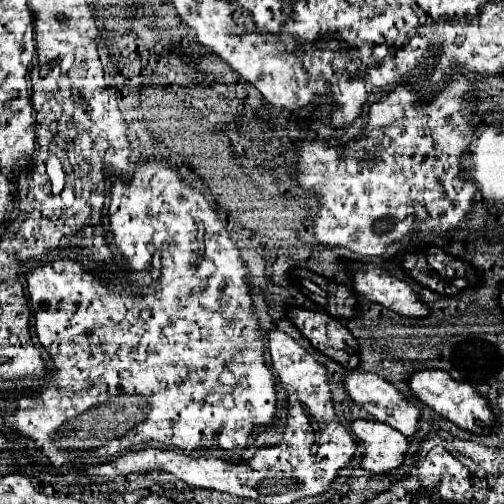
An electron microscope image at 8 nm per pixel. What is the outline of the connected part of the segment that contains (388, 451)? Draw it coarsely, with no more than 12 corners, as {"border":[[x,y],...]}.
{"border":[[373,419],[351,431],[365,447],[361,469],[389,473],[403,463],[407,437]]}

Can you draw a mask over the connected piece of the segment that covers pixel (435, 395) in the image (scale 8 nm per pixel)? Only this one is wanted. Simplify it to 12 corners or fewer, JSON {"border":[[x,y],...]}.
{"border":[[443,369],[407,377],[411,393],[473,431],[495,425],[487,401]]}

